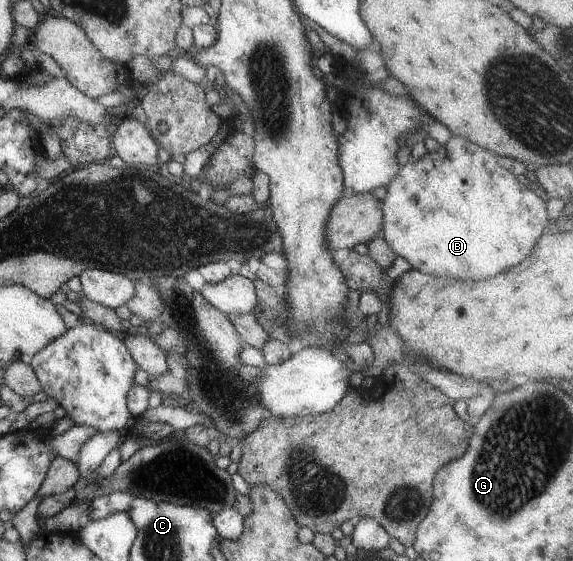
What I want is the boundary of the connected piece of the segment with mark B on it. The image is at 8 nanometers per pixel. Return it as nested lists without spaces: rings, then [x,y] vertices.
[[[453,135],[449,142],[427,152],[418,162],[410,157],[399,168],[382,202],[383,239],[394,257],[403,257],[419,273],[481,280],[517,266],[529,256],[550,221],[545,203],[527,184],[519,183],[514,174],[501,167],[494,152]]]

